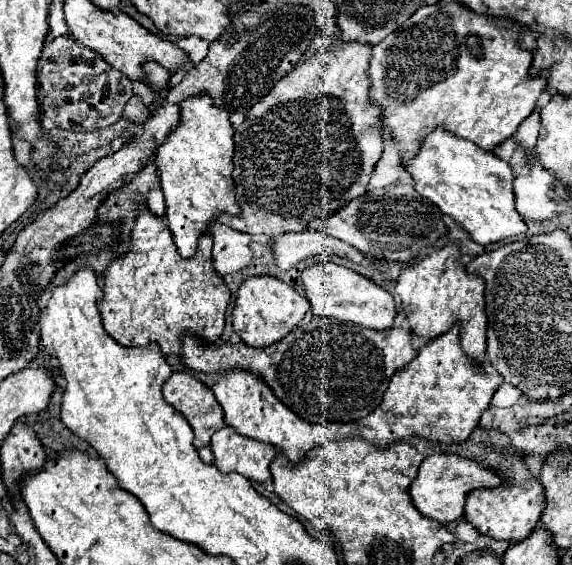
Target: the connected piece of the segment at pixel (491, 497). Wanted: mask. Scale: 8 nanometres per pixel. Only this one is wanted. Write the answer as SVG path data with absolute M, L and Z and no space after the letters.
M477 427L467 441L457 443L457 445L441 445L441 443L437 443L437 447L447 451L447 453L457 453L461 457L475 459L475 461L479 461L479 465L485 465L487 469L505 473L503 475L503 479L507 481L505 485L501 485L497 489L477 489L477 491L469 493L469 497L467 497L465 519L481 535L489 535L493 539L511 541L511 543L519 543L519 541L523 541L525 537L531 535L531 531L537 527L539 517L541 517L541 513L545 509L543 485L531 475L531 471L527 469L525 461L513 449L509 439L503 437L503 433L497 433L493 429L483 431L483 429Z

